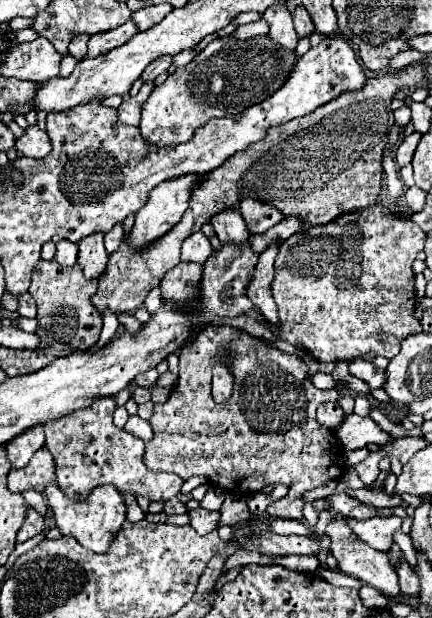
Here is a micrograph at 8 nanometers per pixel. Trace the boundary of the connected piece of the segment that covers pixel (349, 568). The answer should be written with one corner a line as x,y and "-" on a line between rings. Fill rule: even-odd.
334,522
332,526
326,528
326,534
332,538
332,548
330,554
338,560
338,568
344,574
350,574
354,578
358,578
362,584
368,584
376,590
380,590
382,594
388,594
390,600
400,600
402,592
398,588
398,574
392,568
392,564
388,562
388,556
384,552
378,552
374,548
370,548
366,542
362,542
346,524
342,522

